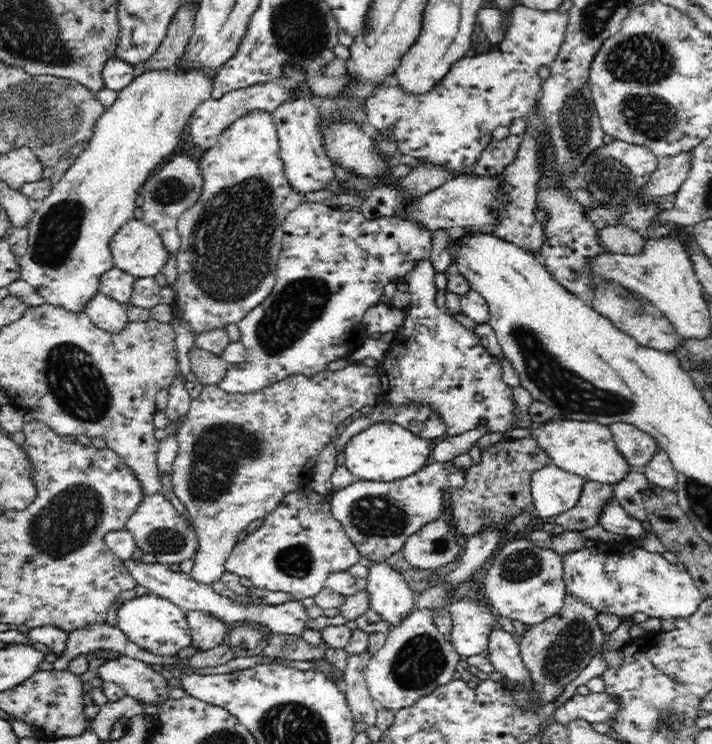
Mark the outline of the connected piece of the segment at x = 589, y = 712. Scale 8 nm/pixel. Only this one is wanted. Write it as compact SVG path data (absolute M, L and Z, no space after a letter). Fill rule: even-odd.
M590 693L587 696L574 695L562 703L550 721L556 720L560 724L567 725L571 720L582 719L588 722L605 722L617 711L617 704L613 704L615 698L607 698L603 693Z

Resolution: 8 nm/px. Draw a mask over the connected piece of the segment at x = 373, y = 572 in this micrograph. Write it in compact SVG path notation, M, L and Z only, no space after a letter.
M385 561L368 562L366 591L369 609L393 627L399 627L404 618L413 612L416 596L406 575L396 571Z

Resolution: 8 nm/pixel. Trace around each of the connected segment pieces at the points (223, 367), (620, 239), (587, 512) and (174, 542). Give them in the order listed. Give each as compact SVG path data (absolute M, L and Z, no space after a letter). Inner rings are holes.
M199 345L189 350L191 371L197 376L202 385L216 385L228 372L229 362L215 353L208 352Z
M625 224L600 226L599 240L608 253L625 255L638 254L647 241L640 233Z
M586 481L575 507L549 519L535 516L543 523L560 524L566 531L583 531L599 524L600 516L611 498L615 498L613 484Z
M160 493L146 495L141 500L136 512L127 520L125 529L134 537L135 545L141 552L139 558L145 563L180 564L194 558L199 547L194 526L189 527L170 500Z

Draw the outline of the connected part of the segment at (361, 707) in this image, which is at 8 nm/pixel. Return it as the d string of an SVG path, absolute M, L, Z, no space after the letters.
M370 652L362 655L348 655L346 671L344 672L345 688L348 707L352 711L354 722L366 722L375 724L378 705L369 696L365 685L365 668L370 661Z

